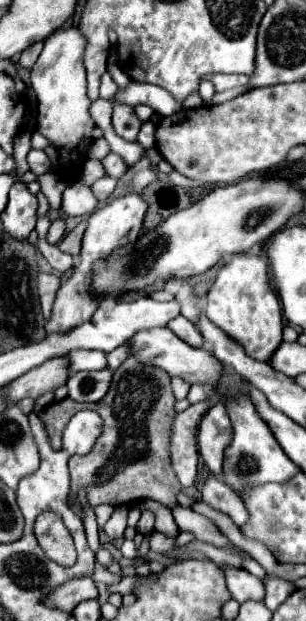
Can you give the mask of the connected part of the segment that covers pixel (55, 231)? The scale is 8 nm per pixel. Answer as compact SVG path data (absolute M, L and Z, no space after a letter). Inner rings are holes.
M57 217L57 219L51 223L49 231L47 231L47 241L49 241L51 245L55 245L55 243L65 235L65 231L67 231L67 223L65 223L65 219Z

